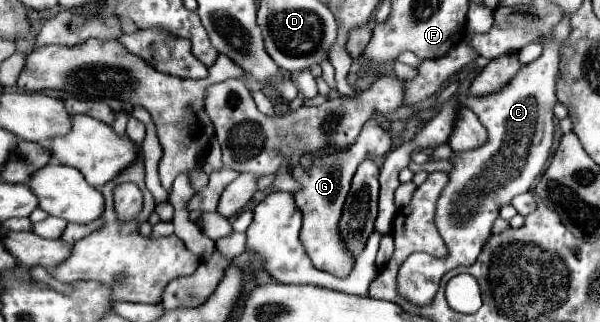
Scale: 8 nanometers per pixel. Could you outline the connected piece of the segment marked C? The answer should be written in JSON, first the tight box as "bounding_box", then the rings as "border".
{"bounding_box":[398,17,570,305],"border":[[[564,17],[558,25],[554,25],[552,29],[552,39],[544,45],[542,55],[524,65],[518,73],[518,77],[514,77],[514,81],[510,81],[510,85],[506,85],[506,89],[492,93],[490,97],[478,97],[472,99],[466,93],[458,93],[458,99],[472,109],[478,119],[482,121],[482,125],[488,129],[488,143],[480,149],[474,151],[466,151],[466,153],[458,153],[458,159],[454,159],[454,169],[448,173],[450,183],[446,185],[446,189],[442,191],[440,199],[438,199],[438,207],[436,207],[436,227],[442,235],[442,239],[448,245],[448,257],[430,257],[424,253],[414,253],[410,255],[400,269],[400,281],[398,281],[398,289],[400,293],[410,299],[416,305],[426,305],[432,301],[434,293],[438,291],[440,279],[444,273],[448,273],[450,269],[458,267],[458,265],[472,265],[486,241],[486,237],[492,233],[492,223],[498,217],[498,211],[502,205],[508,205],[512,201],[512,197],[526,193],[532,183],[538,179],[538,175],[544,171],[550,153],[552,153],[552,145],[554,145],[554,105],[556,105],[556,77],[558,77],[558,65],[560,65],[560,43],[570,35],[570,19]]]}

